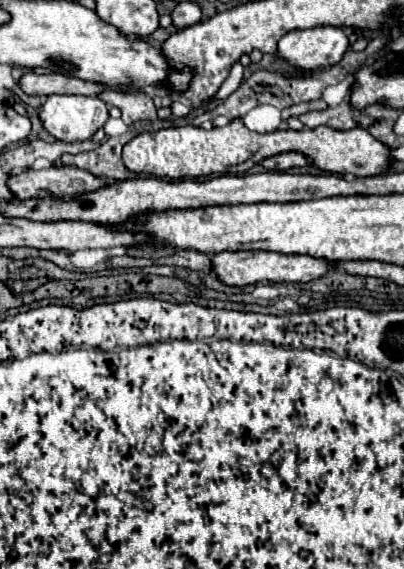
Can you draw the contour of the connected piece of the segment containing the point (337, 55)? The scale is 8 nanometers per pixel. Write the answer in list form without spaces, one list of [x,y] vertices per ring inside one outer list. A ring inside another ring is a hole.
[[[334,26],[294,30],[278,42],[278,54],[288,64],[298,66],[302,70],[330,68],[338,64],[348,50],[348,36],[342,28]]]

